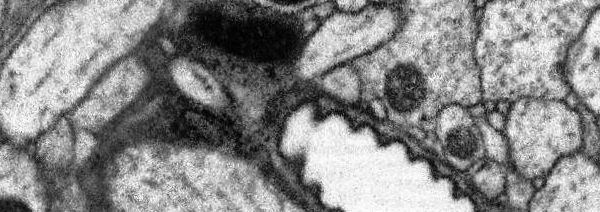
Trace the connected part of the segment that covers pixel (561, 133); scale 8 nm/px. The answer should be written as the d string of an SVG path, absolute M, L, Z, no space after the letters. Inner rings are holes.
M520 97L510 105L510 111L505 117L505 127L502 135L508 143L508 159L518 179L534 181L536 178L546 178L551 173L552 167L560 157L572 155L581 151L583 138L583 122L576 110L570 108L566 101L540 101L540 99Z

